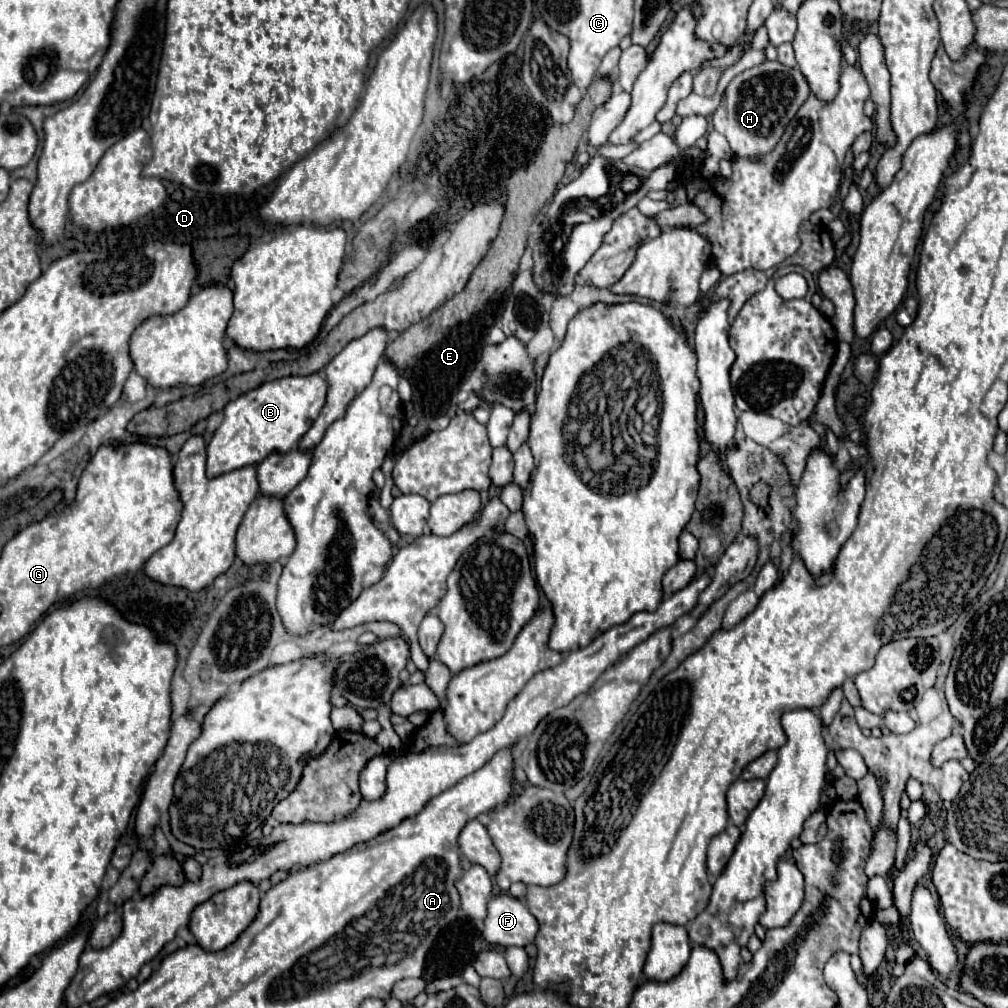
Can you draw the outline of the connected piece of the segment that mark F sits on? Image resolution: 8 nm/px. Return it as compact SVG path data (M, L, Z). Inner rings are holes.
M501 893L487 903L483 937L493 945L525 947L537 935L537 919L515 897Z

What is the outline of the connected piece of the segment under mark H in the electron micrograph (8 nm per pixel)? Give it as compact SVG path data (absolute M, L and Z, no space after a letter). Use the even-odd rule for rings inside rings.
M767 61L739 73L727 85L721 103L713 113L713 127L727 137L735 155L765 155L773 149L773 145L777 145L791 117L799 111L809 93L809 85L799 67L785 67L777 61Z

